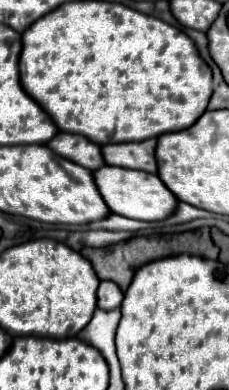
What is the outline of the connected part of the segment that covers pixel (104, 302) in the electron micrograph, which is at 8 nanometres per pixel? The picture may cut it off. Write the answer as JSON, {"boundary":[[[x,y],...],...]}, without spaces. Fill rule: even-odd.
{"boundary":[[[102,281],[98,287],[98,307],[104,311],[112,311],[120,307],[124,295],[114,281]]]}

